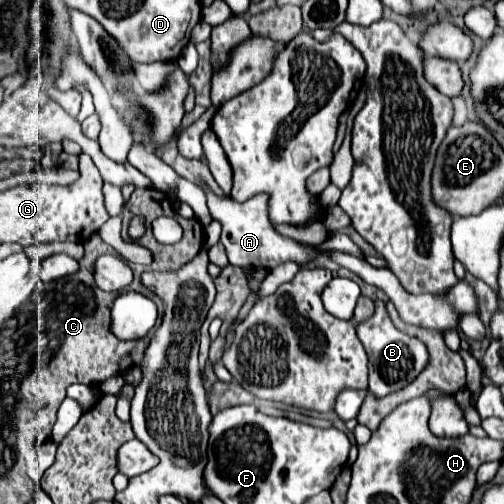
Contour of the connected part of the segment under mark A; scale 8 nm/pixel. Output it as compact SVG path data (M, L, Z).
M200 184L200 188L206 192L208 198L208 208L214 220L222 222L222 238L220 242L226 248L228 260L234 266L264 266L268 270L286 264L286 262L294 262L298 266L306 266L308 262L314 262L318 254L322 254L324 250L320 250L318 246L312 244L304 244L304 242L296 242L288 236L282 236L276 226L270 222L268 218L268 202L270 196L268 194L256 194L246 202L236 202L230 196L216 196L208 184Z

